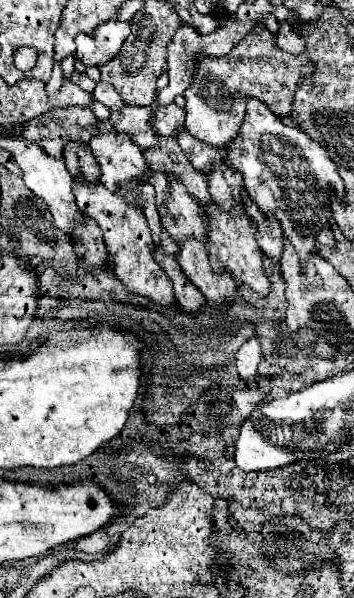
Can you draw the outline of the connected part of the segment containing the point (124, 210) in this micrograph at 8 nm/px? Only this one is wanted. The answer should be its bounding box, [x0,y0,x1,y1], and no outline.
[74,179,176,307]

